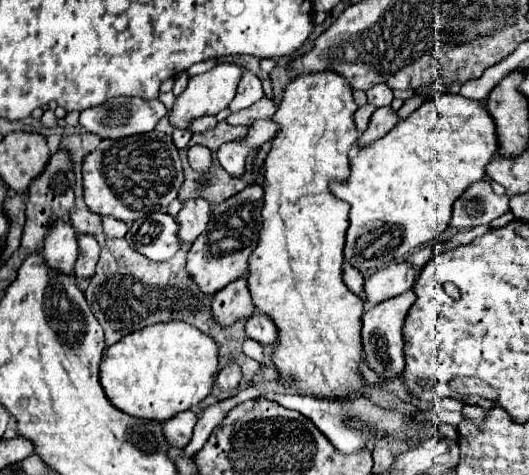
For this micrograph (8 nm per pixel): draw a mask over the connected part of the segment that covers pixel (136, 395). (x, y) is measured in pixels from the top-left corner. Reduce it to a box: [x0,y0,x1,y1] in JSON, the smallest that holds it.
[101,322,217,422]

